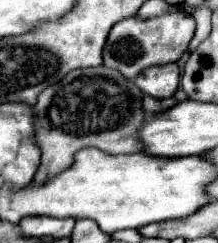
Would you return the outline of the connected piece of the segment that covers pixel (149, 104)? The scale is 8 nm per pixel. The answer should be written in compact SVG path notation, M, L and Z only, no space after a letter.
M143 97L143 111L147 113L147 115L155 115L155 113L159 113L159 111L167 111L171 105L175 105L177 103L177 99L175 97L169 97L169 99L163 99L163 101L159 101L159 99L153 99L153 97Z

